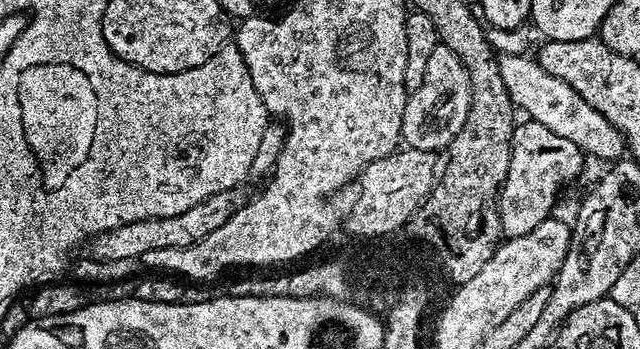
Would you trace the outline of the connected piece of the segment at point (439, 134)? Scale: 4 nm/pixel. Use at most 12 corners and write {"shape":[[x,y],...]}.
{"shape":[[442,44],[401,120],[408,147],[442,151],[469,116],[465,64]]}

